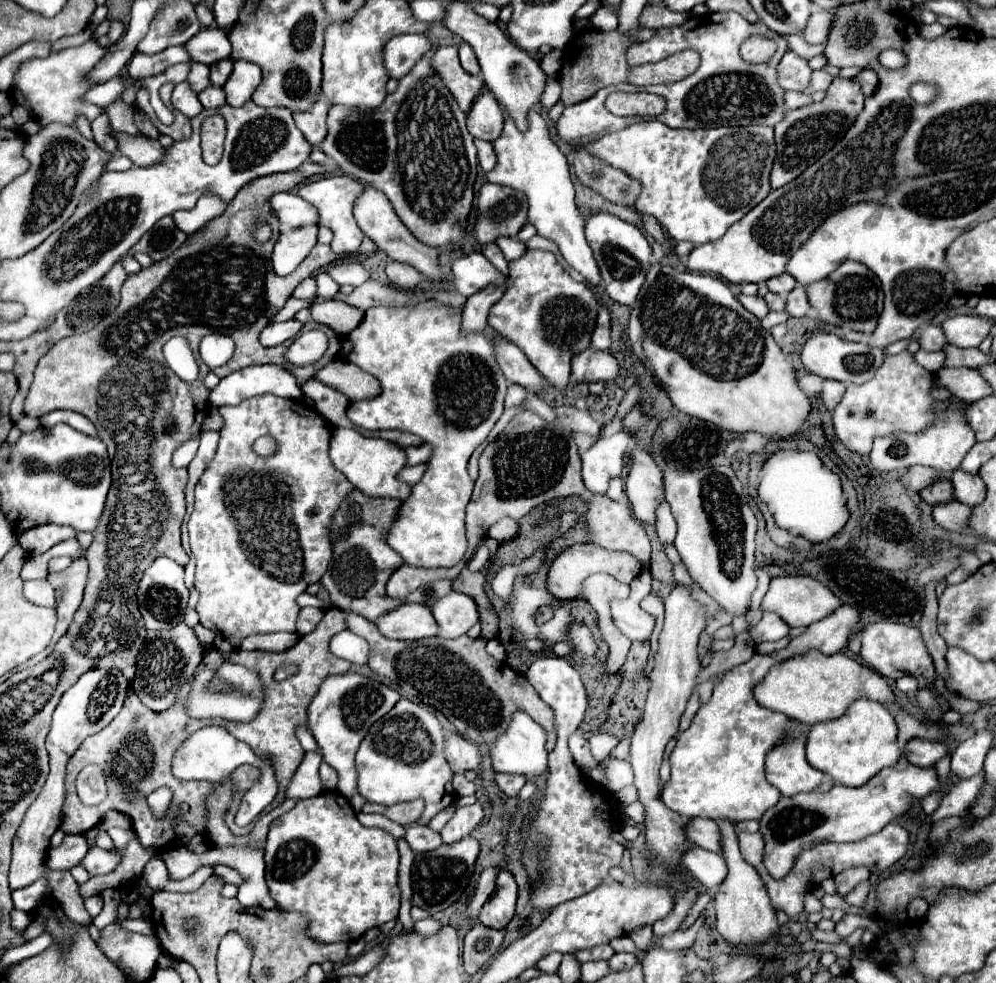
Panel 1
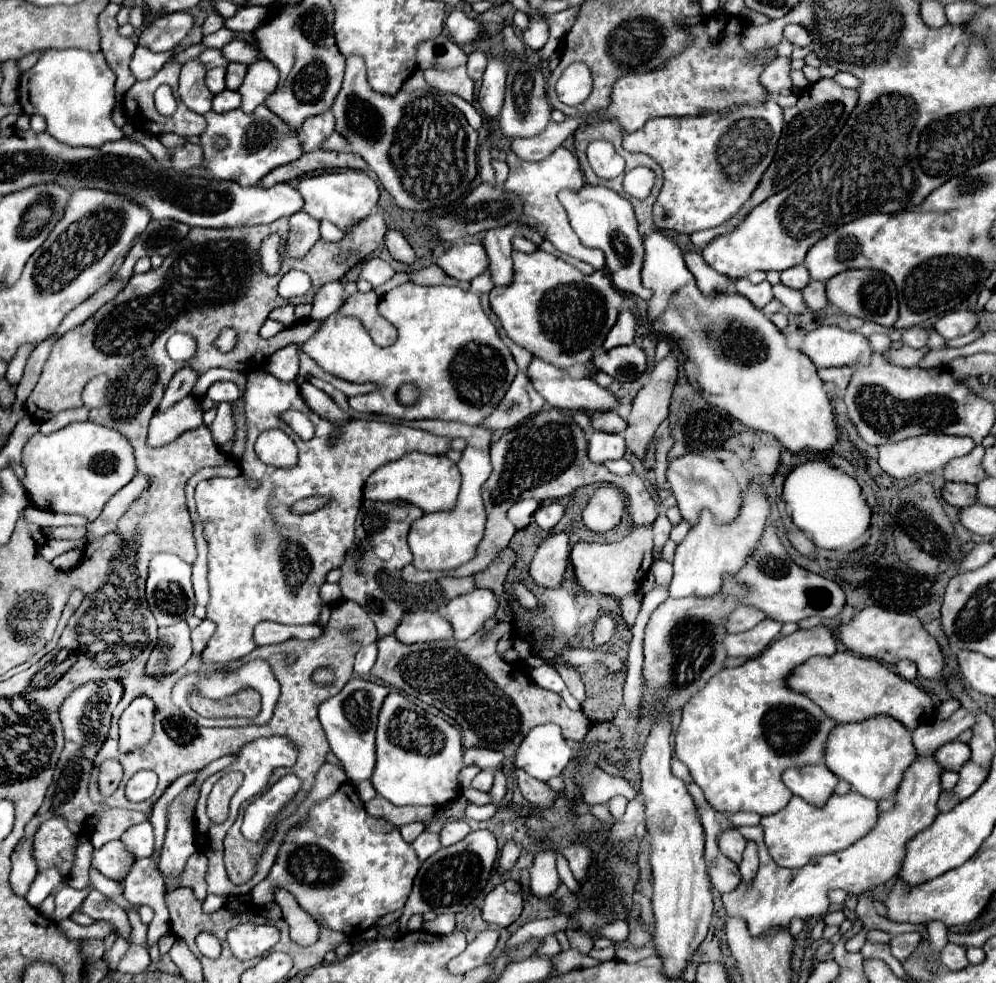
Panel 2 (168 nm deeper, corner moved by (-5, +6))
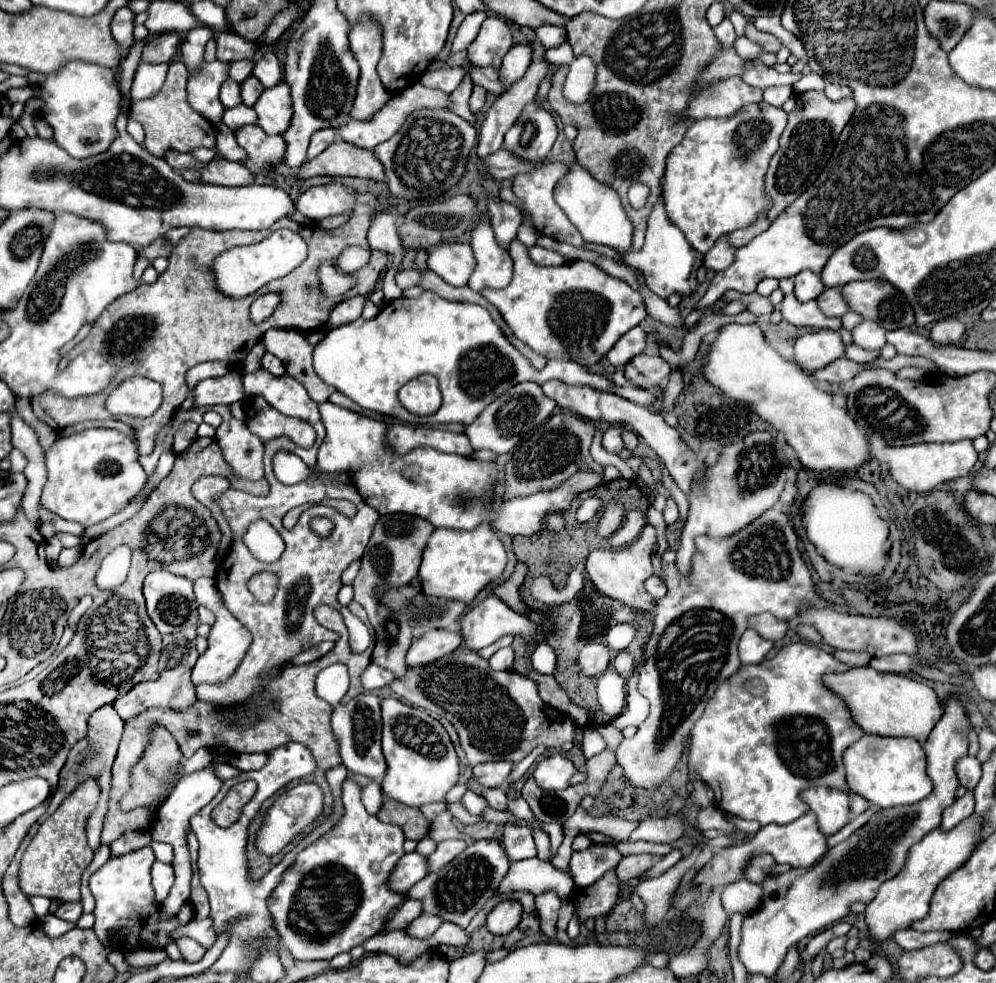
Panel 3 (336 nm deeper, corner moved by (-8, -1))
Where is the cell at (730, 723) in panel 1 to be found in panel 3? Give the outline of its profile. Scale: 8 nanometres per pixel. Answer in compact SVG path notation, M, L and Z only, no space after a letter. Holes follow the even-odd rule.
M794 642L784 646L782 650L778 650L778 654L770 660L764 660L760 664L754 666L740 666L740 670L736 674L732 674L726 682L722 682L718 686L718 690L714 692L714 696L710 698L710 702L706 704L704 714L700 716L700 720L694 724L690 738L688 738L688 770L692 774L696 774L704 784L708 784L714 792L714 804L718 808L722 808L724 812L730 812L734 816L740 816L744 820L758 820L762 826L764 824L790 824L792 820L800 818L808 806L802 804L802 800L798 798L800 790L808 788L808 786L830 786L830 788L842 788L846 792L850 792L850 788L846 786L844 780L844 764L842 764L842 752L846 750L846 746L850 746L852 742L856 742L864 732L852 722L850 712L846 710L846 706L840 702L840 698L836 698L824 684L822 684L822 676L830 674L830 672L846 672L848 666L838 662L834 658L834 654L822 650L820 646L808 644L808 642Z

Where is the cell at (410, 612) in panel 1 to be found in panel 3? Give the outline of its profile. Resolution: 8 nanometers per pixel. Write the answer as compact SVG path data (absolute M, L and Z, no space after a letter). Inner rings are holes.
M426 630L422 636L414 638L410 650L406 654L408 666L422 666L426 662L434 662L450 652L454 652L462 642L462 636L452 630Z

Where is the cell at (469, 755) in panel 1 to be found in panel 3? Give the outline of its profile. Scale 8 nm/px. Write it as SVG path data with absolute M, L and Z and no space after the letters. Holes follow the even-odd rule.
M484 762L474 766L472 774L484 788L496 788L508 778L512 766L512 762Z

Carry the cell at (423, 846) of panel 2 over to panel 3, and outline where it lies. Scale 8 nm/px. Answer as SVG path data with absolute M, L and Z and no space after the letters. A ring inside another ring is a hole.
M410 852L398 862L390 878L390 888L396 892L408 892L426 874L428 874L428 858L418 852Z

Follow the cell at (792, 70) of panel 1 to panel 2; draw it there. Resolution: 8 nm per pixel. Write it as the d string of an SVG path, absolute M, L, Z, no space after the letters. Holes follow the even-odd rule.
M777 57L759 77L759 83L763 85L763 89L771 95L777 95L781 93L783 89L791 89L793 83L791 83L791 67L789 67L789 57Z

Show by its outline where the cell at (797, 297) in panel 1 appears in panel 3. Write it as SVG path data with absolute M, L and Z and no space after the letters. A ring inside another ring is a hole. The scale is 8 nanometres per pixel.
M826 288L818 298L816 298L820 310L826 316L844 316L848 312L848 306L840 294L840 288Z

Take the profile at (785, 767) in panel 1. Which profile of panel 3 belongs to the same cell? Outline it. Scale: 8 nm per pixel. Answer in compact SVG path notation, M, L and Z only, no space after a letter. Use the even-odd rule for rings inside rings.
M812 786L804 788L800 792L800 798L816 814L820 830L828 836L836 834L850 820L850 810L848 810L850 794L844 790L828 786Z

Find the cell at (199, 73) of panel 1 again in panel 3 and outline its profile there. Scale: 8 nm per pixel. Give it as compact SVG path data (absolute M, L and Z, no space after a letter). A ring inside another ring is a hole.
M226 80L220 88L220 102L224 104L224 108L230 108L230 106L236 106L240 104L240 84L234 82L234 80Z

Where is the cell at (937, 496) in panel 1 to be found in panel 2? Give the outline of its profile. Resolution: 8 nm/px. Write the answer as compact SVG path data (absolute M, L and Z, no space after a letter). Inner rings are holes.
M945 483L943 499L959 509L969 507L971 503L977 503L977 487L967 483Z

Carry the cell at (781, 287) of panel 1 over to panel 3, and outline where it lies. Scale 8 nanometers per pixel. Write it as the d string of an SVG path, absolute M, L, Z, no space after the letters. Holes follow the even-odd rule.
M802 270L800 274L794 276L794 296L800 302L808 302L818 298L822 294L824 284L820 282L820 276L814 276L810 270Z

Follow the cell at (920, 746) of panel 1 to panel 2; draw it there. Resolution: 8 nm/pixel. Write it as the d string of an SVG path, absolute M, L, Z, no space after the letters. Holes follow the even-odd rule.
M951 741L935 751L935 759L945 771L957 773L963 767L963 763L967 763L971 759L971 749L967 747L967 743Z

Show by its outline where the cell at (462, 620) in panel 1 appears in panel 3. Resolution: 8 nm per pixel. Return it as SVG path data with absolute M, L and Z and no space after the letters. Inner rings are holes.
M488 596L460 618L460 634L466 648L480 650L506 634L524 634L528 642L538 642L546 636L546 630L534 626L526 616L506 608L500 598Z

